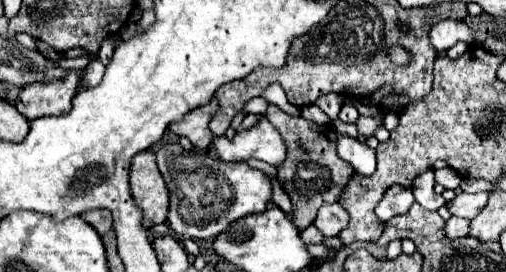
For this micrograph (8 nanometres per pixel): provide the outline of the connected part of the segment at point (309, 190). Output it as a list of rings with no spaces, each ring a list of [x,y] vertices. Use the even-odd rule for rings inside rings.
[[[274,104],[268,106],[266,118],[286,140],[288,156],[284,164],[278,166],[278,180],[282,182],[286,194],[292,200],[292,206],[296,208],[292,222],[300,230],[304,230],[314,222],[316,212],[322,204],[332,204],[338,200],[340,188],[344,188],[344,184],[348,184],[348,180],[354,174],[352,166],[338,156],[336,152],[338,134],[332,126],[318,126],[318,124],[312,124],[310,120],[304,120],[302,116],[296,116],[296,118],[288,116]],[[330,130],[332,130],[332,142],[330,142]]]

